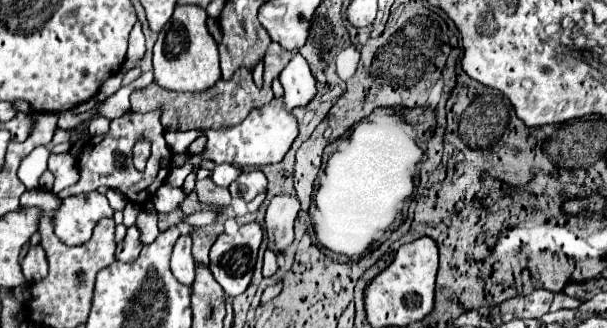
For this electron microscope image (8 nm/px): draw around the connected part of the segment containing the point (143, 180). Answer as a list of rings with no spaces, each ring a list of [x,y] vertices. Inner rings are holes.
[[[128,111],[122,117],[110,121],[110,131],[102,135],[100,143],[96,143],[90,149],[88,157],[78,159],[78,167],[80,167],[78,183],[60,191],[58,197],[64,199],[70,195],[78,195],[78,193],[90,193],[104,185],[110,189],[118,189],[132,203],[146,203],[148,197],[152,199],[156,189],[166,183],[166,177],[172,169],[172,151],[168,149],[164,141],[164,131],[160,125],[160,111],[150,111],[150,113]],[[138,137],[146,137],[152,143],[152,155],[144,171],[136,171],[132,165],[132,147],[138,141]]]

